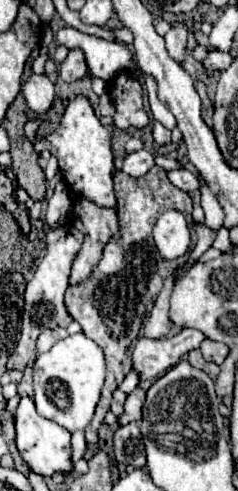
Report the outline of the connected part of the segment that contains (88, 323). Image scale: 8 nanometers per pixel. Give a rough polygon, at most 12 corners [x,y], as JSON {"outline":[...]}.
{"outline":[[166,171],[114,175],[120,231],[66,309],[106,355],[86,443],[132,371],[132,345],[174,265],[156,259],[156,213],[192,199]]}

